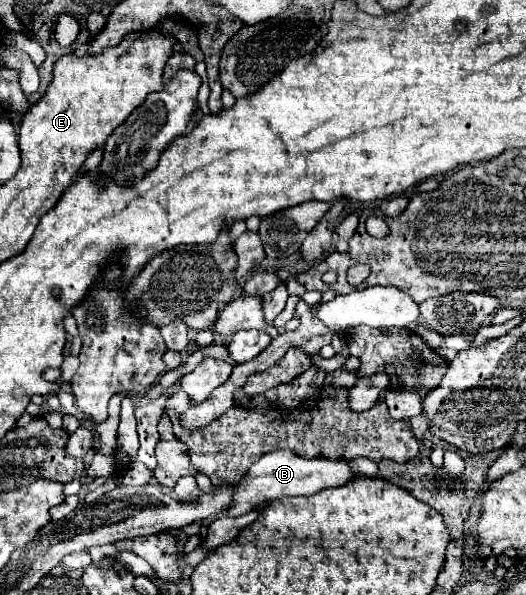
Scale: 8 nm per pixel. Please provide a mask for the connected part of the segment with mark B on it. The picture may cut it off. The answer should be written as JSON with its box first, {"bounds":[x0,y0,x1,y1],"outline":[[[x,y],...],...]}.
{"bounds":[227,450,353,516],"outline":[[[273,450],[259,458],[249,472],[235,486],[235,494],[231,506],[227,508],[229,516],[241,516],[245,512],[261,508],[265,502],[279,500],[281,496],[311,496],[323,488],[339,486],[349,482],[353,476],[347,460],[331,460],[331,458],[301,458],[291,454],[291,450]]]}

